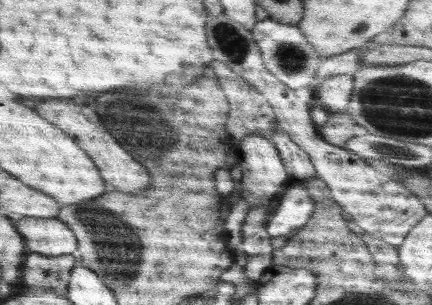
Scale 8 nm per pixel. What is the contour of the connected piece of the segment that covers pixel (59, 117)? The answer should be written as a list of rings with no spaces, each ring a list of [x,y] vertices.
[[[45,99],[35,103],[34,110],[73,137],[73,141],[94,161],[108,186],[113,185],[115,189],[123,189],[125,193],[137,193],[139,189],[145,189],[149,185],[149,173],[129,153],[125,153],[121,145],[103,129],[97,113],[89,105],[77,103],[75,99]]]

